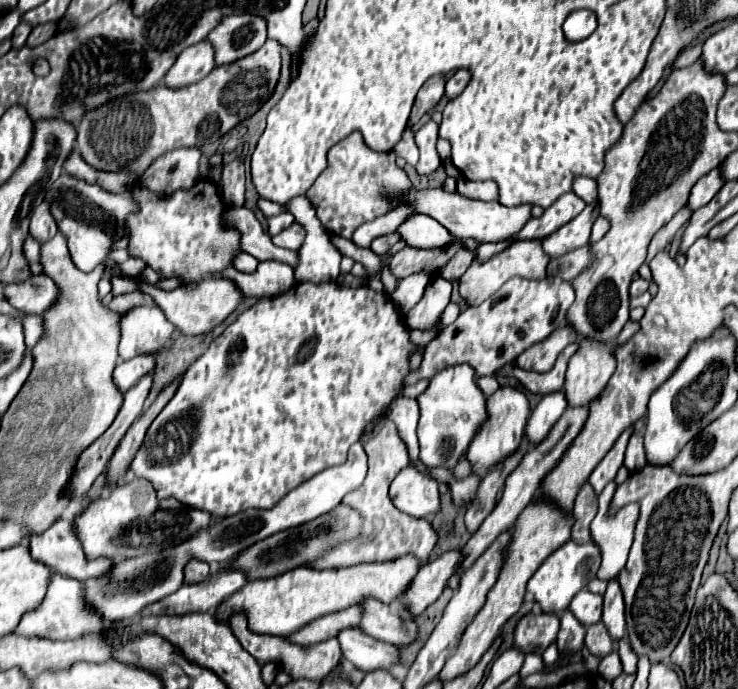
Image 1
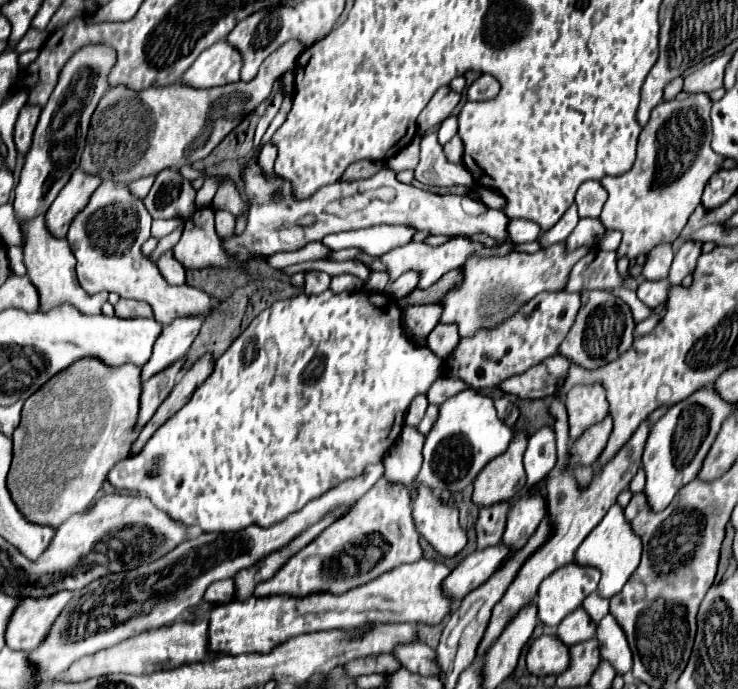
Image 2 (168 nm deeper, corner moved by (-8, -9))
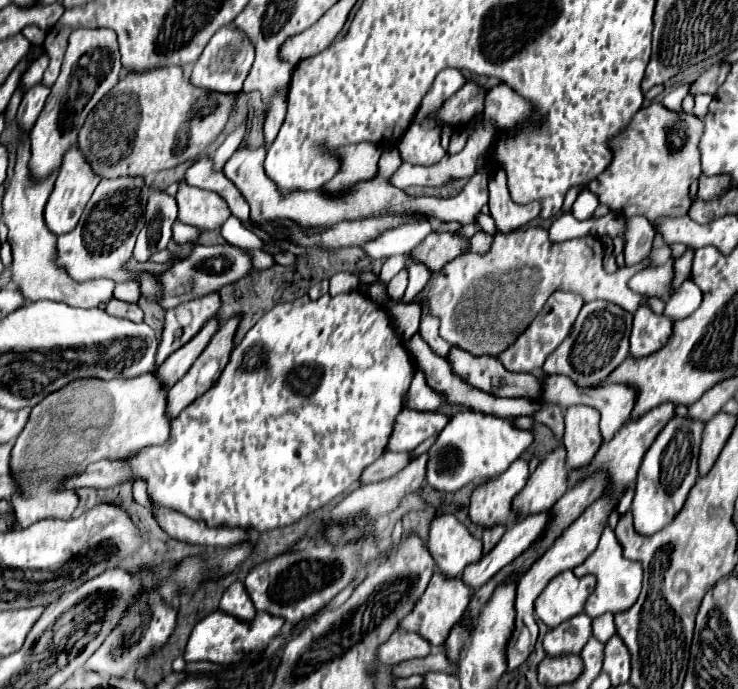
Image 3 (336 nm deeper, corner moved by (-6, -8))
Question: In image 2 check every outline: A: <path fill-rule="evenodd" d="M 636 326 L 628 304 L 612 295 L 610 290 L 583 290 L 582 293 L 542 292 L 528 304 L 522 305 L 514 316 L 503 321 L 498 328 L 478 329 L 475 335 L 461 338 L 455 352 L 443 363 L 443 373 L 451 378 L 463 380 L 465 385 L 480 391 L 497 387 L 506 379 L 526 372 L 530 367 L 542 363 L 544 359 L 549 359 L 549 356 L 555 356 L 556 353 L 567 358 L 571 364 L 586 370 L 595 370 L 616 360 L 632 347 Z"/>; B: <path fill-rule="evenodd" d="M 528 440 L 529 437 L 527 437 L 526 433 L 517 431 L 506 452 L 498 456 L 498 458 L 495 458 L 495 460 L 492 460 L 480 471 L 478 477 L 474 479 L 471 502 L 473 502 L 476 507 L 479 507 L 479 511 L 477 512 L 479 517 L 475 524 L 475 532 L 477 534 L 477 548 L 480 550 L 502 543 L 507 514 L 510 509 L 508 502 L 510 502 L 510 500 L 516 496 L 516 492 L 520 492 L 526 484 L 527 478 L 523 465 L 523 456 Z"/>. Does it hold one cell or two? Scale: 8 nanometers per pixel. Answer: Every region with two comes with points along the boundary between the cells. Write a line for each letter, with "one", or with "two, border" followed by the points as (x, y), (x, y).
A: two, border (581, 293), (579, 310), (565, 338), (557, 347), (557, 352)
B: two, border (507, 503), (498, 502), (479, 508)

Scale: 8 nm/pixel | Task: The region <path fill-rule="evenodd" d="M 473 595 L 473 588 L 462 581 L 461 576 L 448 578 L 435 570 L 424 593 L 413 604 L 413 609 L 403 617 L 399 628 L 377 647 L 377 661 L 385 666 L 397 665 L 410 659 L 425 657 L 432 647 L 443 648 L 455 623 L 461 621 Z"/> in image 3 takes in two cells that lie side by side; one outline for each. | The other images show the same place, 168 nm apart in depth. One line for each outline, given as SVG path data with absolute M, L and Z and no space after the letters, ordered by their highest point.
M436 569L424 593L413 604L412 611L401 620L398 630L417 633L431 643L432 647L443 648L452 627L463 618L472 595L473 588L468 587L461 576L448 578Z
M394 630L394 633L377 647L377 661L385 666L397 665L410 659L425 657L431 652L431 643L417 633Z

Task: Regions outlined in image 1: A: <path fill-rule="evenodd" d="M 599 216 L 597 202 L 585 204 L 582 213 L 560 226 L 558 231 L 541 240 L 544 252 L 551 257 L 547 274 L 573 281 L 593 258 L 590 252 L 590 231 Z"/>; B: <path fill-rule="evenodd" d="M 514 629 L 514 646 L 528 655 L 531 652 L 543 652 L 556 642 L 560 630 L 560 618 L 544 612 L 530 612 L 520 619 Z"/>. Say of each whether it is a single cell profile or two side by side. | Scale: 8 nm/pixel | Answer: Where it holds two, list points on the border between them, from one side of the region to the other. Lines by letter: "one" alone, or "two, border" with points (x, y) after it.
A: two, border (588, 246), (574, 248), (551, 259)
B: one

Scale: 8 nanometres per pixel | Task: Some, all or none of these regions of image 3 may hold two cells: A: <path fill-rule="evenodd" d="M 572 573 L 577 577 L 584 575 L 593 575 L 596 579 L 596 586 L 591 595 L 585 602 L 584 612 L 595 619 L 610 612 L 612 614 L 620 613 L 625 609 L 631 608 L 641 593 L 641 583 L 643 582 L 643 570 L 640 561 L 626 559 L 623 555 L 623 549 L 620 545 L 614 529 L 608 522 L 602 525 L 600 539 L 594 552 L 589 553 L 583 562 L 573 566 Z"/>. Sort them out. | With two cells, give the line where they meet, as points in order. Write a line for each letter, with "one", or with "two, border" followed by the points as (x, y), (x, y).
A: one

